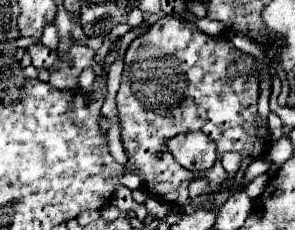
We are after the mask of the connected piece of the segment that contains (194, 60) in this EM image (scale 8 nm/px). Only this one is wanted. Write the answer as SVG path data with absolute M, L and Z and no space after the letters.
M181 16L168 17L168 23L160 25L154 23L148 27L148 31L140 37L136 37L128 51L126 51L126 67L122 73L122 85L116 95L120 119L122 119L122 143L128 155L128 169L140 169L144 185L150 187L150 195L162 197L168 203L178 203L186 209L186 213L192 213L204 199L198 199L196 205L188 207L188 181L194 177L192 171L184 169L176 161L156 161L154 155L158 151L166 151L166 139L176 137L180 133L188 131L202 131L208 133L208 137L216 143L216 153L222 157L226 151L236 151L242 155L242 163L238 173L234 175L236 181L244 179L244 169L248 167L250 161L264 157L270 147L270 133L266 119L260 119L256 113L256 101L258 101L258 81L252 81L250 77L240 77L236 81L228 83L226 77L226 67L232 61L240 63L240 73L246 69L254 69L254 57L246 55L246 65L244 65L244 51L238 51L228 39L224 37L212 37L203 32L196 31L192 23L182 21Z

